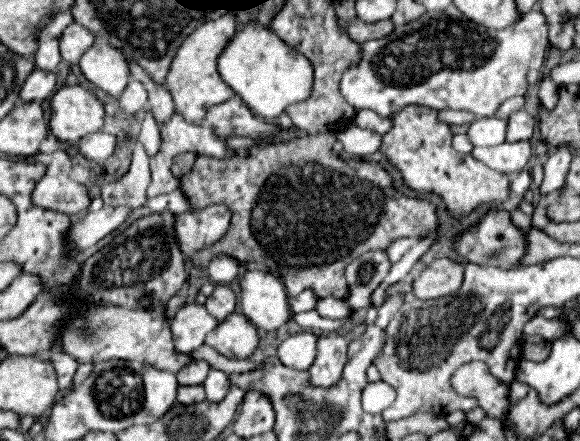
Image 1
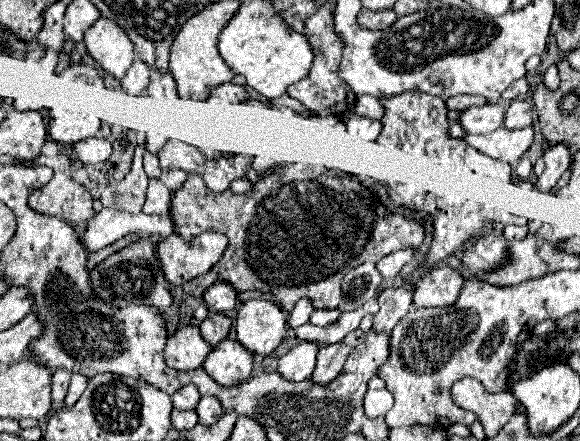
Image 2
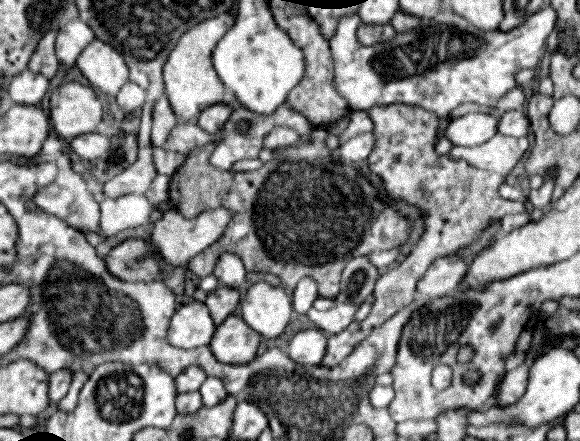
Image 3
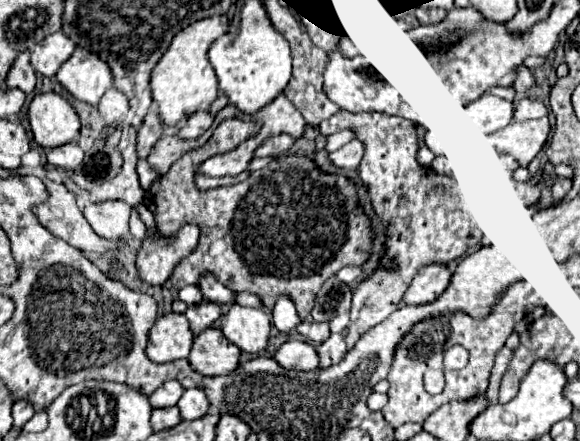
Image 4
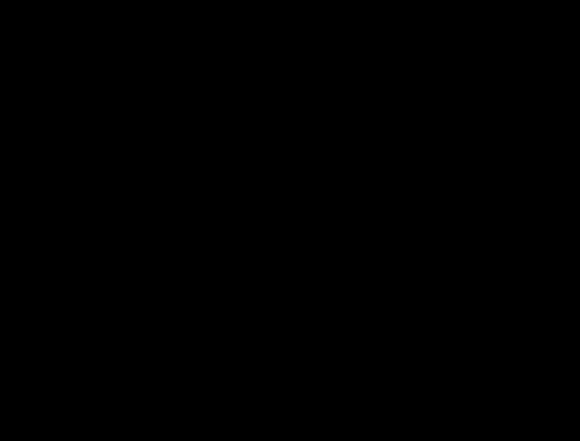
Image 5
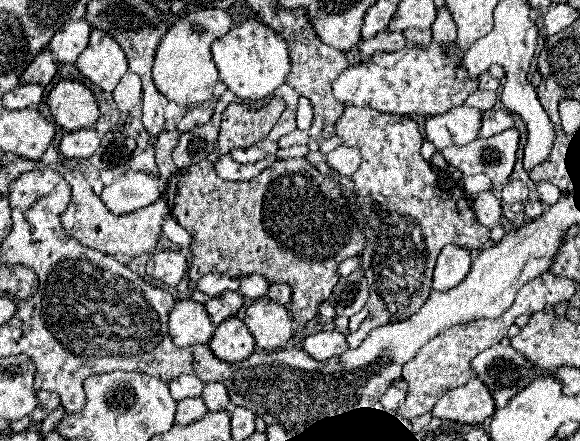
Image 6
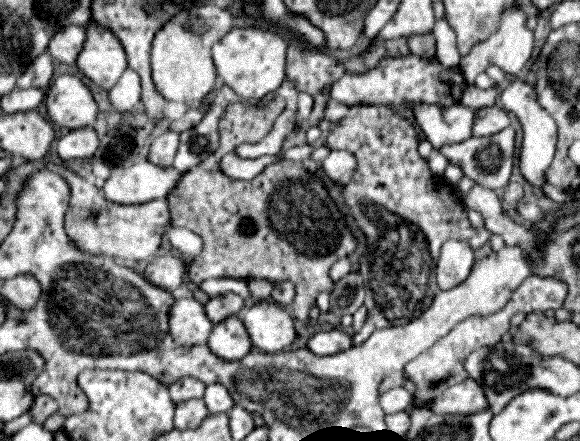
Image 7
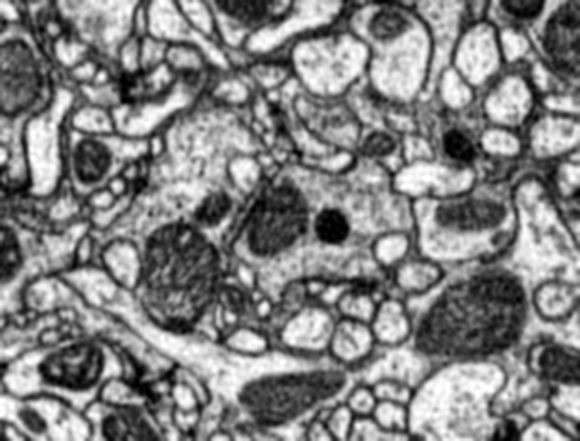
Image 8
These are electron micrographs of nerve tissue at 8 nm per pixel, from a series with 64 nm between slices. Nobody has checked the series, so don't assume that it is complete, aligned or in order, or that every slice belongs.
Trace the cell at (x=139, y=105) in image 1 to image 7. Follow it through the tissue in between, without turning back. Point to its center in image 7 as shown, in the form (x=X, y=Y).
(x=124, y=96)

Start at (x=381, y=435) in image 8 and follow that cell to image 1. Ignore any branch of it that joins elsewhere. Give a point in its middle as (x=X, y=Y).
(x=182, y=434)

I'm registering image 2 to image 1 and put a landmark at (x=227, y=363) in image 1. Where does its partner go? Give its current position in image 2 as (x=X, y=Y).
(x=222, y=385)

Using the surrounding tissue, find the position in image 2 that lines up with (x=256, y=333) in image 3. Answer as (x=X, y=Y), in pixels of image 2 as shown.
(x=251, y=354)

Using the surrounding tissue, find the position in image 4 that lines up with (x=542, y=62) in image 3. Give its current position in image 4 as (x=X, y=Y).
(x=560, y=51)

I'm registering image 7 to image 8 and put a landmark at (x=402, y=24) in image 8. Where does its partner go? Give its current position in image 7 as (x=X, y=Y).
(x=177, y=24)

